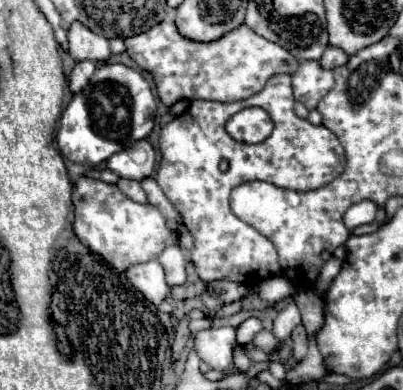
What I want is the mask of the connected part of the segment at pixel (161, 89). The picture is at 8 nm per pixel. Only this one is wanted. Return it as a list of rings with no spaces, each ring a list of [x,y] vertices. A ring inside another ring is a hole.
[[[164,19],[152,29],[124,39],[126,53],[132,61],[150,71],[156,83],[156,93],[166,107],[180,99],[208,99],[208,101],[242,101],[256,95],[272,75],[296,73],[298,59],[284,47],[256,35],[248,25],[240,25],[216,41],[192,41],[180,35],[174,21]]]

